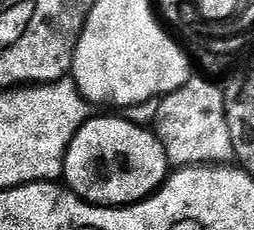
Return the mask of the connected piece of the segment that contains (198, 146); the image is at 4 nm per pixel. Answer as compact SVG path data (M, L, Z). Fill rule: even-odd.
M189 78L182 87L160 100L154 131L166 150L169 165L177 169L197 164L228 164L236 155L230 138L224 92L208 80Z

